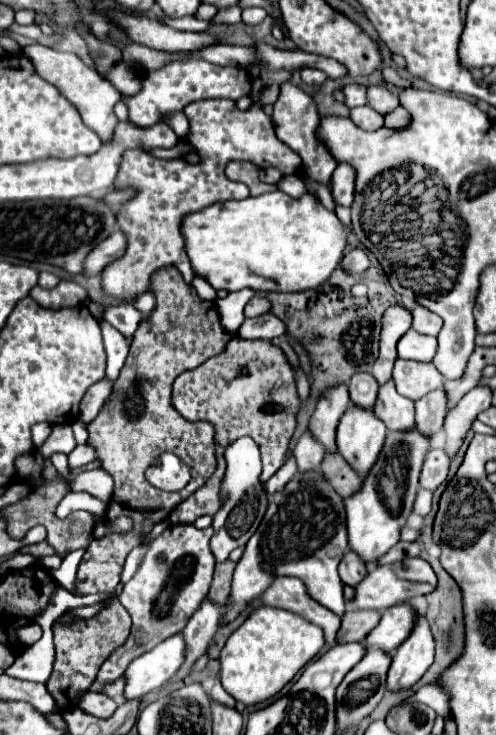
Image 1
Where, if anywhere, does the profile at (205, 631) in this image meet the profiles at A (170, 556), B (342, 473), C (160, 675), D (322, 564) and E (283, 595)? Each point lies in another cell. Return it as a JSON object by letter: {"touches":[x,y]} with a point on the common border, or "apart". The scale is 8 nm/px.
{"A":{"touches":[193,615]},"B":"apart","C":{"touches":[183,657]},"D":{"touches":[219,617]},"E":"apart"}

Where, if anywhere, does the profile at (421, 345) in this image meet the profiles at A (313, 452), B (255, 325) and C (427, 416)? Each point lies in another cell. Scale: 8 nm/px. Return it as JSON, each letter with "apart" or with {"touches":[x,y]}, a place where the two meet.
{"A":"apart","B":"apart","C":"apart"}

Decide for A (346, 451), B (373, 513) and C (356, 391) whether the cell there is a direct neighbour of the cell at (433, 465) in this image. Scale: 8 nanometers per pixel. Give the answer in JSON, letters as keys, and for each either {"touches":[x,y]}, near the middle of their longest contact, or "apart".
{"A":"apart","B":{"touches":[421,467]},"C":"apart"}

